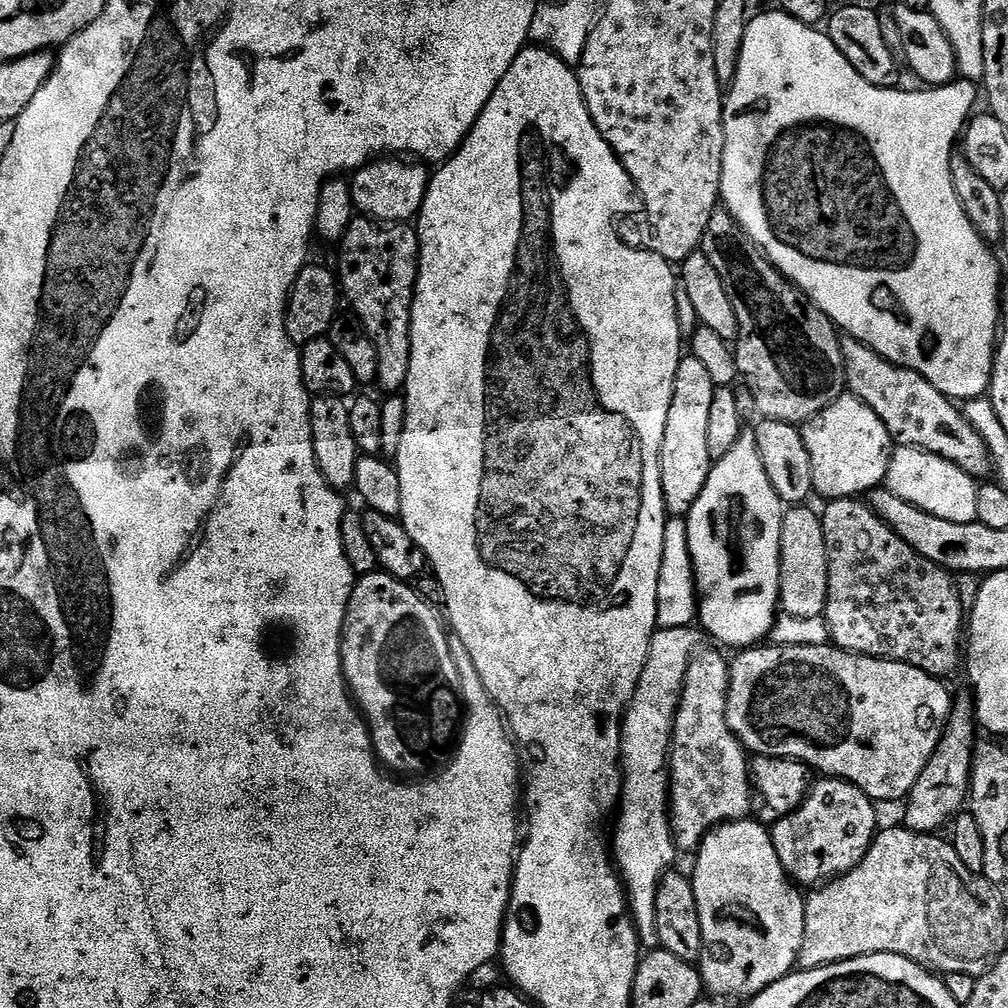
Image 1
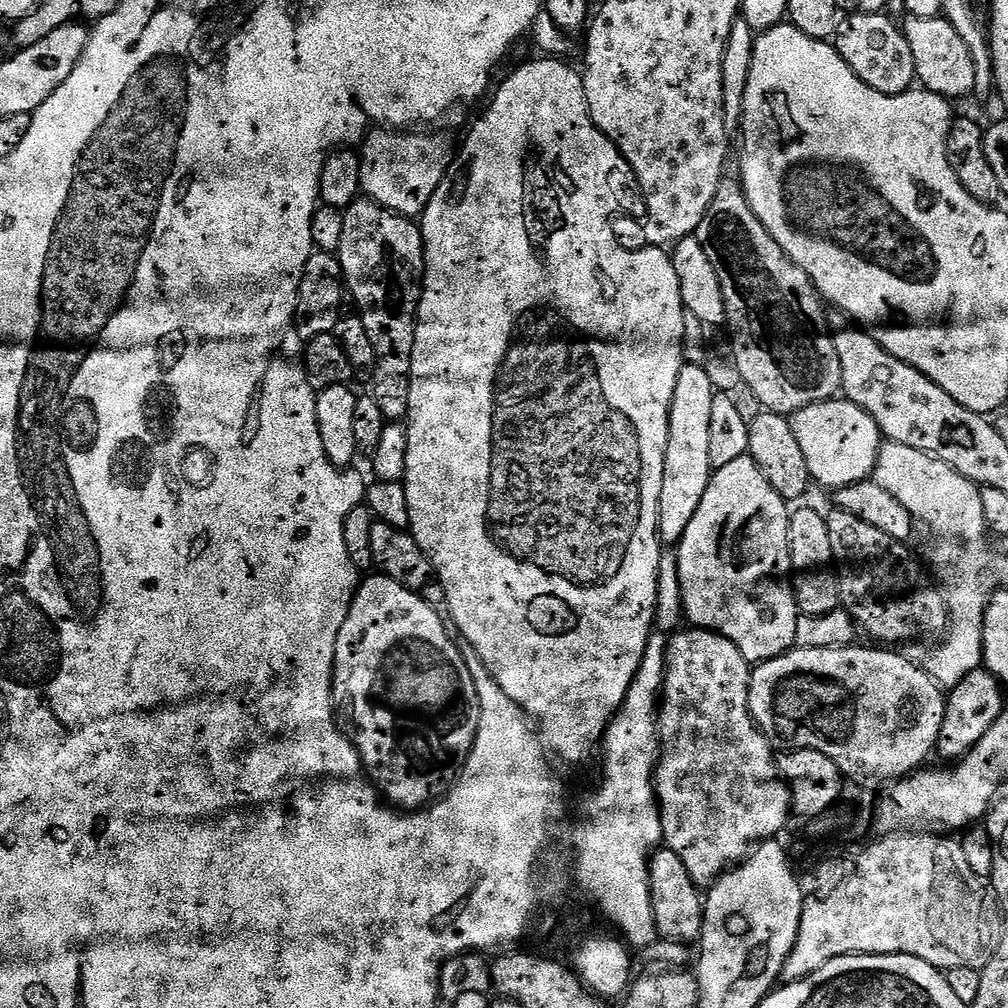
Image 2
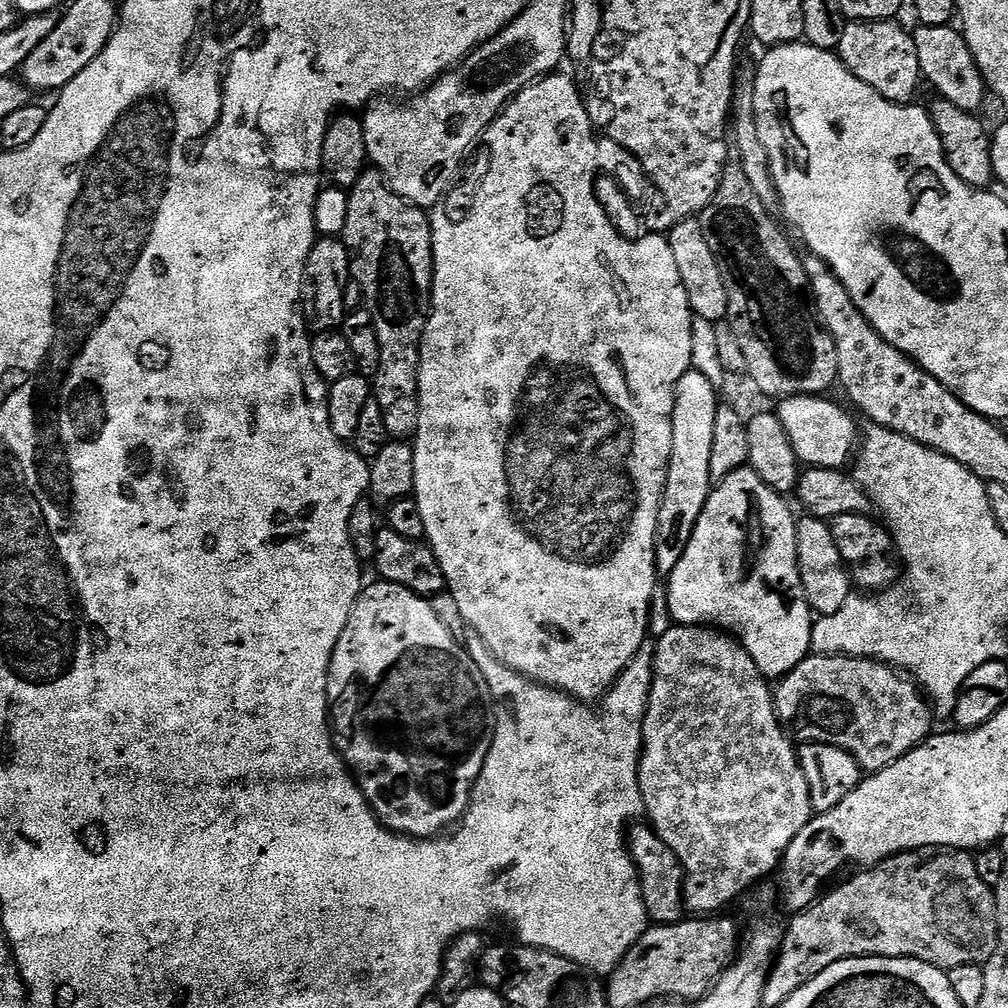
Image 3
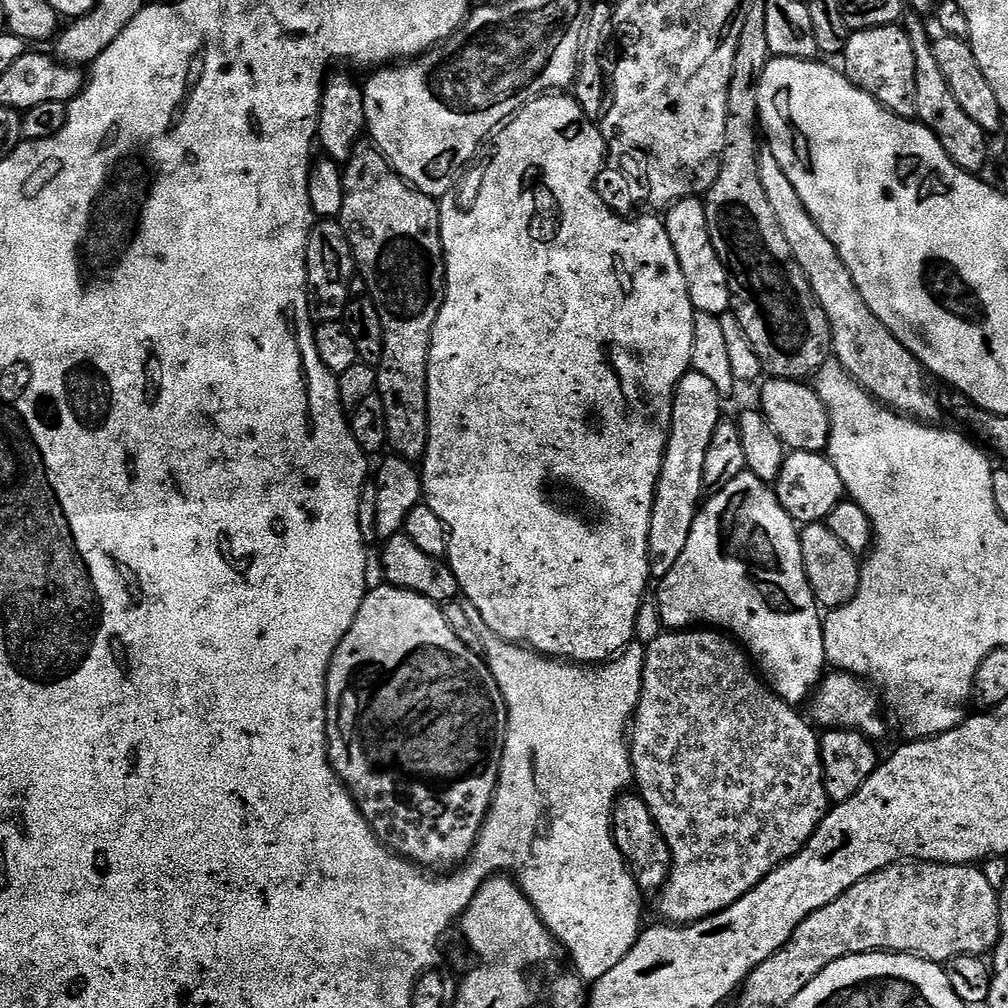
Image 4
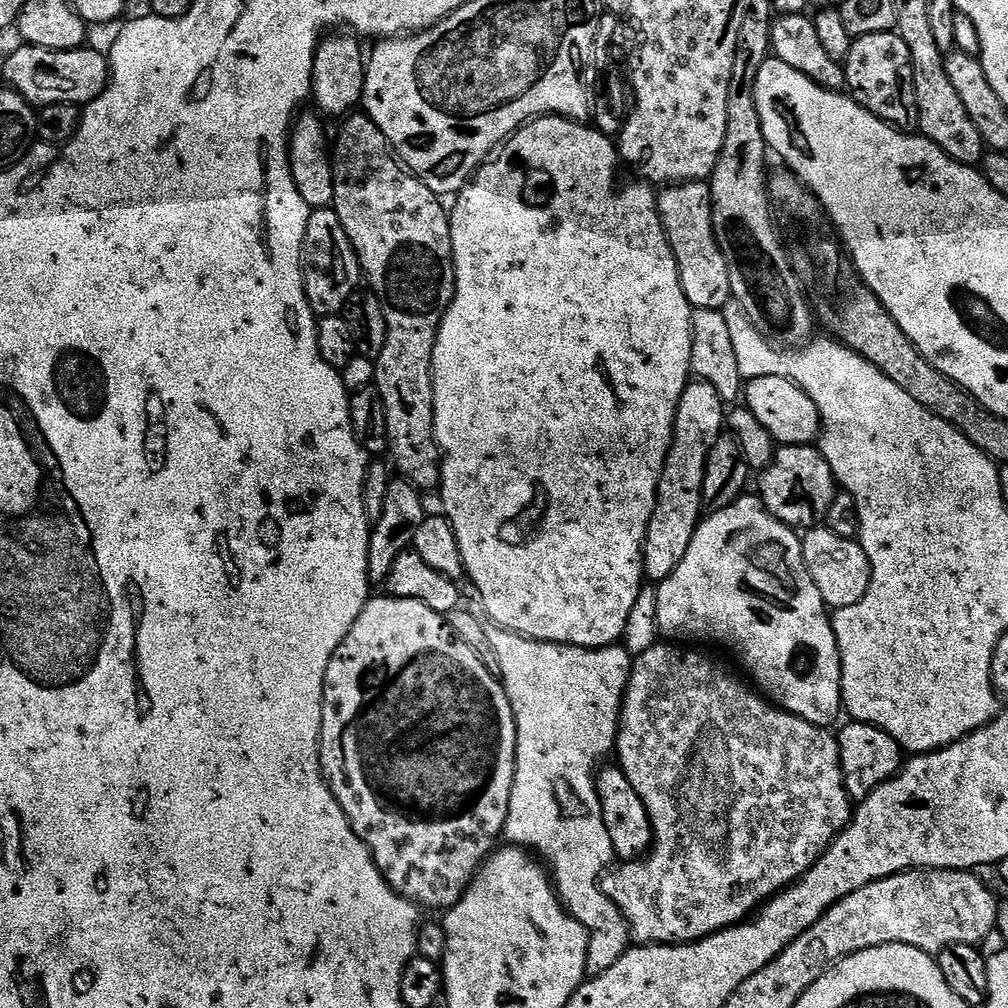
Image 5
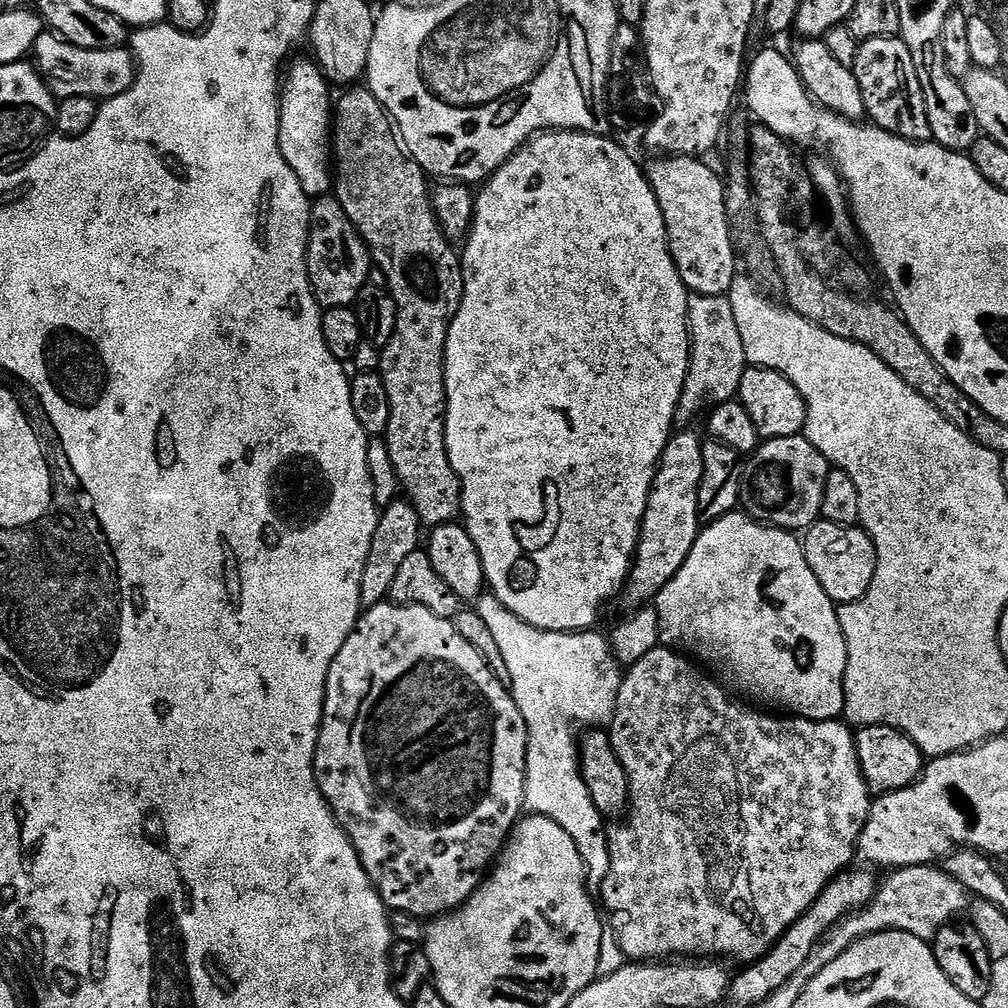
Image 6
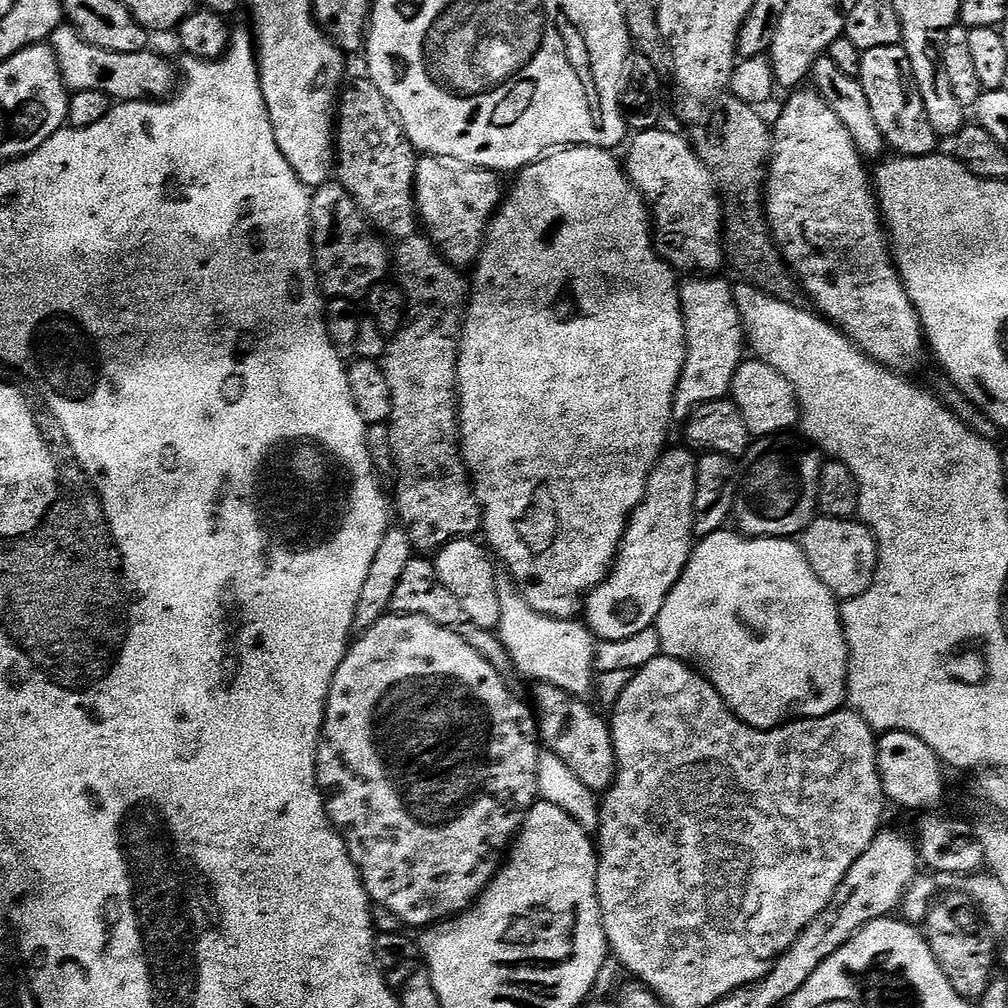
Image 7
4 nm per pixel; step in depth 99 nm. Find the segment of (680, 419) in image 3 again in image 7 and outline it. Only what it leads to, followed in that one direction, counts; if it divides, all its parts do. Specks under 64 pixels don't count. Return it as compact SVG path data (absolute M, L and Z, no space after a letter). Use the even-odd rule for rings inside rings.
M669 447L652 468L644 501L628 520L616 563L606 579L585 599L582 616L593 637L600 640L634 638L634 634L653 627L670 590L680 581L692 557L697 457L684 448Z

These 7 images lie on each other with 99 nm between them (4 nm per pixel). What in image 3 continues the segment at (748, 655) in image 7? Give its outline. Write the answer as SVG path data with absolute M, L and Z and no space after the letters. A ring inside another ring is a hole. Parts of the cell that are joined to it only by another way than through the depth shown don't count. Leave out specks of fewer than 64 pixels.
M745 466L739 468L734 474L730 474L725 480L719 481L713 487L712 493L708 495L706 506L698 518L698 526L694 526L694 534L690 538L690 546L686 546L686 554L678 561L678 566L666 578L666 591L670 602L670 614L673 621L680 626L711 626L717 630L723 630L739 640L740 645L754 658L758 670L769 682L779 681L781 676L790 674L800 662L802 662L812 652L812 626L814 623L814 613L808 605L806 590L802 586L802 578L798 570L798 546L796 545L796 522L797 517L792 516L788 509L788 504L781 493L770 490L758 474L754 474L752 469Z

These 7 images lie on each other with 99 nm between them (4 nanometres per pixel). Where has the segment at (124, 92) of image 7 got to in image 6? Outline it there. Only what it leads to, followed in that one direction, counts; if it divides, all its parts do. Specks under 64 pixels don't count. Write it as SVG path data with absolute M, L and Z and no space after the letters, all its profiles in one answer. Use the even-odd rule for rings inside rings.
M48 32L36 39L34 67L44 79L44 85L52 91L57 101L66 98L90 98L103 102L122 94L136 78L136 62L127 47L79 48L67 44L59 36Z

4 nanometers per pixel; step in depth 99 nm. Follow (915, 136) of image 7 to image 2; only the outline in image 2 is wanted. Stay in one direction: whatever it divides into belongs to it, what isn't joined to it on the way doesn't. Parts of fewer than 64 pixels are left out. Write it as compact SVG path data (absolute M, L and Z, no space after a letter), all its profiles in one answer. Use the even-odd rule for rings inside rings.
M854 12L845 15L836 27L834 47L850 70L874 90L887 96L909 91L917 83L914 54L906 42L904 29L893 17L878 12Z

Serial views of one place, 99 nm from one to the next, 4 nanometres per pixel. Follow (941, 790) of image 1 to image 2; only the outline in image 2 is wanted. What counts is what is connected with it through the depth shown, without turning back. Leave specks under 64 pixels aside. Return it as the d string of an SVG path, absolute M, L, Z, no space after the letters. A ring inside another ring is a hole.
M981 666L974 669L958 686L954 686L948 693L944 702L944 721L942 730L938 734L936 752L941 761L956 762L965 756L973 746L980 741L982 734L994 726L994 722L1006 711L1001 685L988 673L988 669Z

